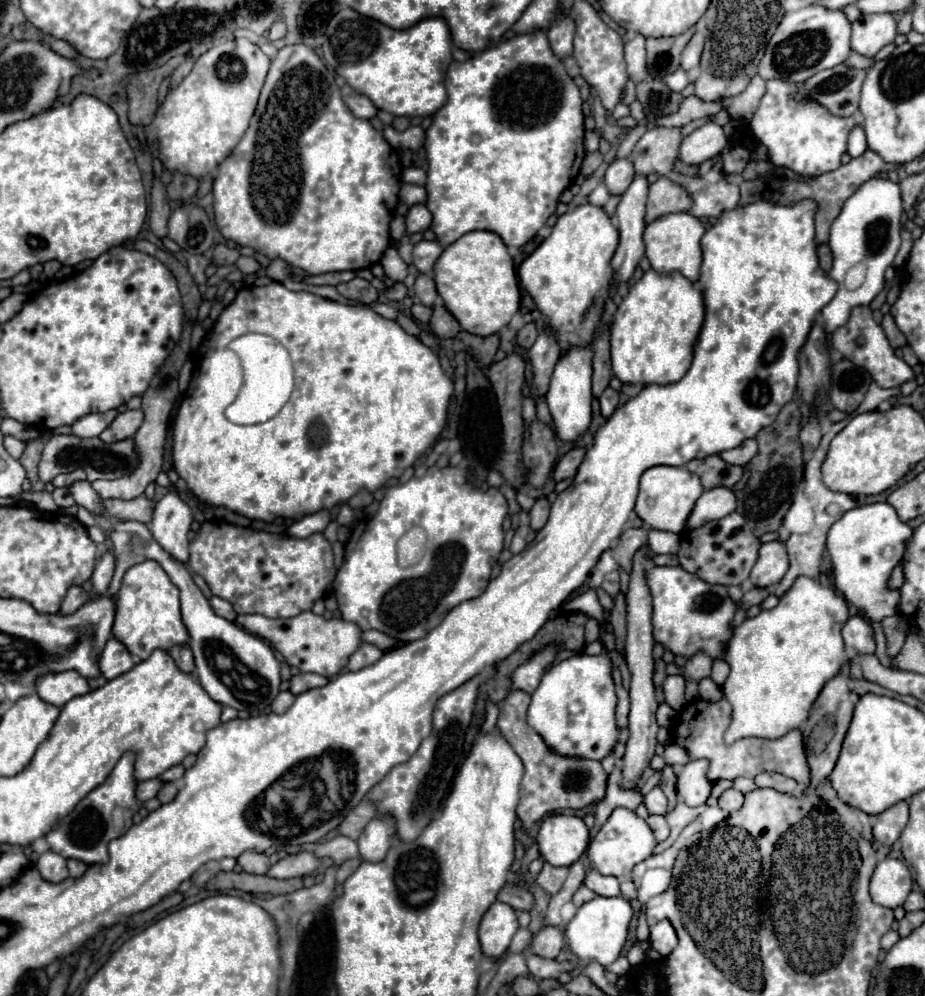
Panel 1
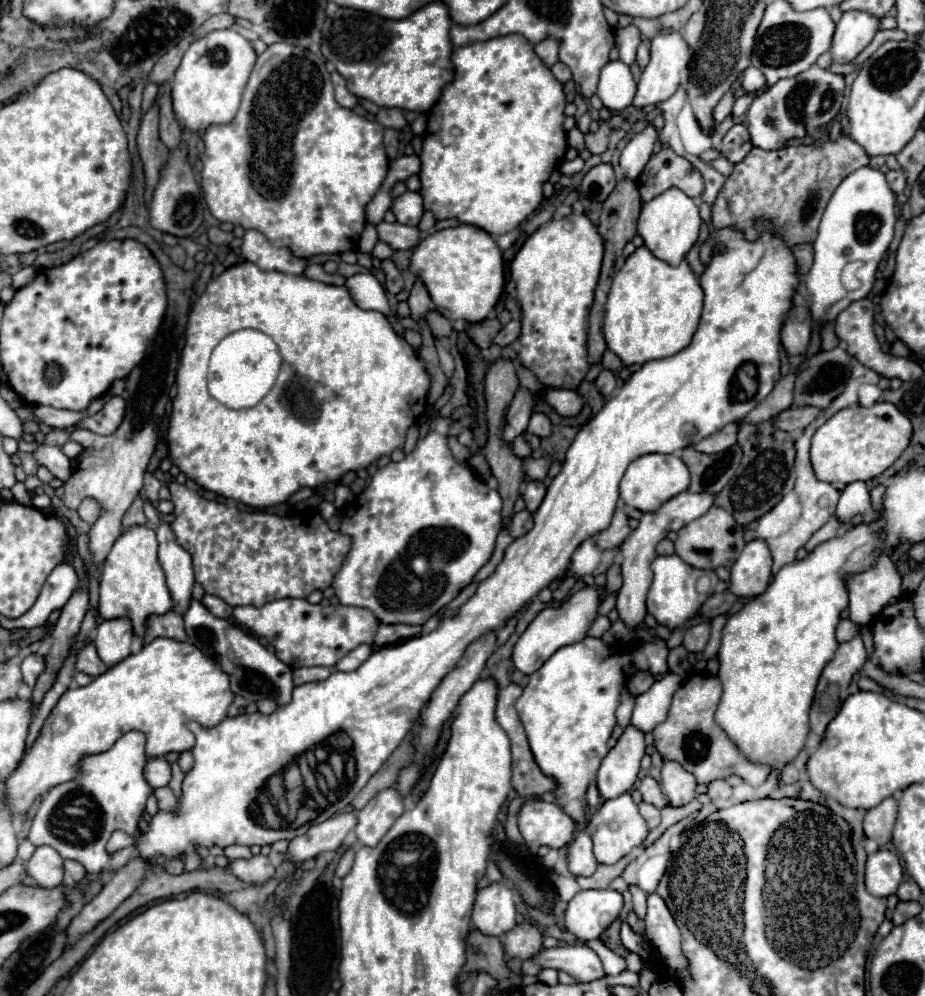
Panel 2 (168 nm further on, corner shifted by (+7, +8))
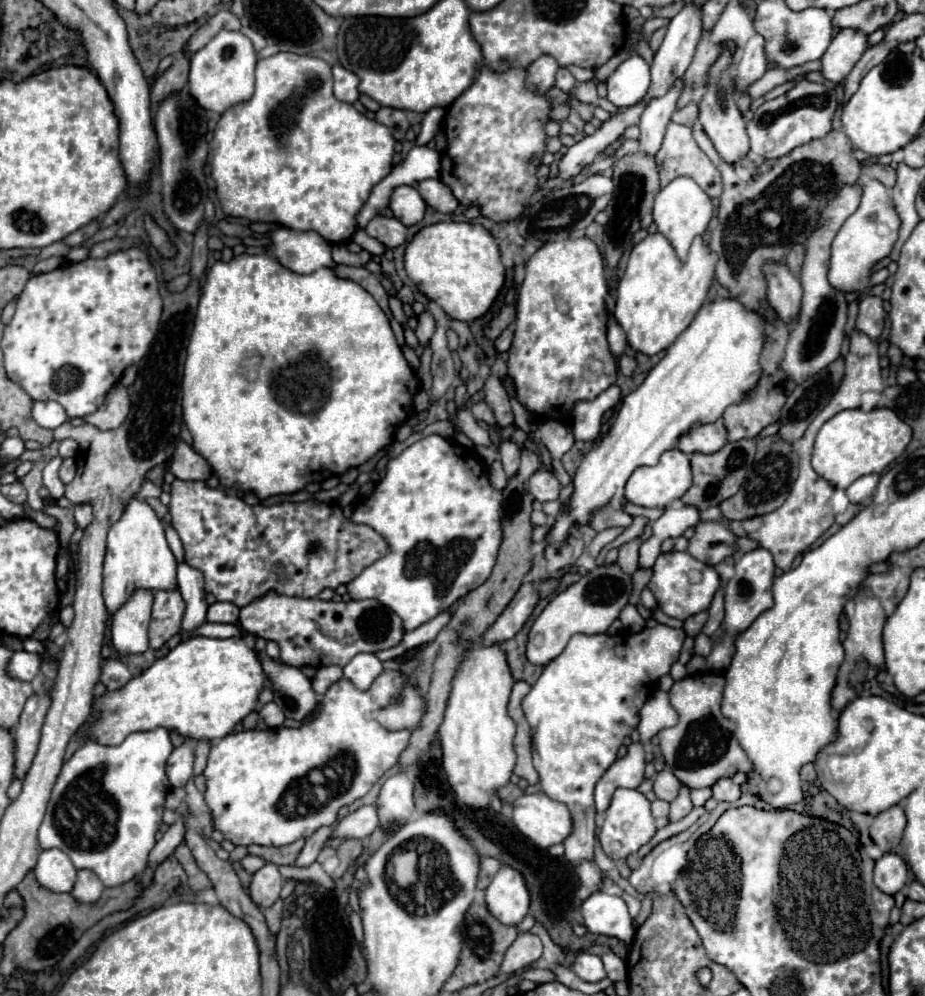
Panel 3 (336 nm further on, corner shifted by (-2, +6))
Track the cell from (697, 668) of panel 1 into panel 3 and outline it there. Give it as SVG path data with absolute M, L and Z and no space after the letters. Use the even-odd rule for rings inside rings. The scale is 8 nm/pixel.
M722 588L716 592L716 596L708 608L708 614L710 614L710 618L708 618L702 632L706 636L714 636L714 632L722 626L722 620L724 620L724 590Z

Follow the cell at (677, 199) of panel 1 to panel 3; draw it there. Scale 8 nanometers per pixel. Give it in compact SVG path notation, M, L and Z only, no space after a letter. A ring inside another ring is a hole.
M670 122L668 130L666 130L666 138L664 138L664 144L660 148L660 152L656 154L656 166L658 166L658 172L660 172L660 188L668 186L674 178L678 176L688 176L692 178L710 198L716 198L720 196L722 192L722 180L720 180L720 172L718 168L710 162L710 158L696 146L694 138L692 138L692 130L688 126L682 126L682 124L674 124Z

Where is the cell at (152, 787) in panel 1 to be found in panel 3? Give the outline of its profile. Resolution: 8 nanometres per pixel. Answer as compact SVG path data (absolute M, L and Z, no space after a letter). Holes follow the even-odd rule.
M182 744L180 748L172 750L166 762L166 776L170 780L170 786L180 788L188 782L188 778L192 776L192 762L194 762L194 754L190 752L188 744Z

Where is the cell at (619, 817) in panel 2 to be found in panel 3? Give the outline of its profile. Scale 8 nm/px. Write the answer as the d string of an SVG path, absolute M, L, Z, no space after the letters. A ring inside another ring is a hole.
M618 788L614 792L610 808L606 810L604 826L600 828L600 834L598 834L602 850L612 860L622 860L622 858L638 852L646 842L652 840L654 834L656 834L656 824L654 824L654 818L650 814L650 802L646 800L646 796L642 792L638 792L638 790Z

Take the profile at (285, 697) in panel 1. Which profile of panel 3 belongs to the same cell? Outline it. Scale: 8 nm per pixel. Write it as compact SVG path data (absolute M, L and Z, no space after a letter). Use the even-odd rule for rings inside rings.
M268 702L268 704L260 710L260 716L264 718L264 722L266 722L270 728L278 728L278 726L282 726L282 722L284 722L284 714L282 714L280 706L274 704L274 702Z

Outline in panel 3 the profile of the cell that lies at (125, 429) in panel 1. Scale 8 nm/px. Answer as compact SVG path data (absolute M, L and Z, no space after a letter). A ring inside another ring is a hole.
M118 382L106 396L106 402L94 414L84 416L84 422L100 430L116 430L118 426L122 426L128 412L130 412L130 394Z

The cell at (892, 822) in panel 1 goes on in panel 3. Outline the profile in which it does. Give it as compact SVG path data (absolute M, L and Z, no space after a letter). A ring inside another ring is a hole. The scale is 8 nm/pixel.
M896 804L874 816L874 824L870 826L870 838L878 844L882 852L892 852L902 840L904 828L906 828L906 816L904 810Z

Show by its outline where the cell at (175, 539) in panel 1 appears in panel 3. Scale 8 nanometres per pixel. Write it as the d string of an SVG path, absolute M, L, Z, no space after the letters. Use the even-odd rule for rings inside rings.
M188 562L178 564L178 590L186 602L186 612L182 620L182 638L190 638L190 632L206 622L206 592L204 574L192 568Z

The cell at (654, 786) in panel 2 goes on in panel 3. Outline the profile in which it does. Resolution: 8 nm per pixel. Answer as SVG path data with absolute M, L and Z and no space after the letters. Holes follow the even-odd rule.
M662 770L654 780L654 794L660 800L672 802L676 798L676 794L678 794L678 786L680 786L680 780L672 772Z

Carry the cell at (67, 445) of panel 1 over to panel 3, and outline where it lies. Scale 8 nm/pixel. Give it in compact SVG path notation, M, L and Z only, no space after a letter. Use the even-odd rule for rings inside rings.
M56 456L44 468L44 486L50 490L50 496L54 500L57 500L64 496L64 484L59 477L59 469L63 459L60 456Z

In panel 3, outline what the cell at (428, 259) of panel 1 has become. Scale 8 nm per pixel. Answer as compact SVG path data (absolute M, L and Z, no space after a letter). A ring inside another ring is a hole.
M388 216L372 218L364 230L368 232L368 236L380 240L388 248L396 248L404 244L408 236L408 228L402 226L402 222L398 222L396 218L388 218Z

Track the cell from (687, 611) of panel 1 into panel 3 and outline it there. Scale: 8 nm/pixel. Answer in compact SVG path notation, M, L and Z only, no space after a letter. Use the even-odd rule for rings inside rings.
M664 552L658 556L658 562L654 564L654 574L650 578L648 588L652 590L658 608L678 620L686 620L702 610L708 610L714 594L720 588L720 576L712 566L706 566L702 562L698 562L696 558L690 558L688 552ZM692 572L700 572L702 578L698 582L694 582L690 578Z

